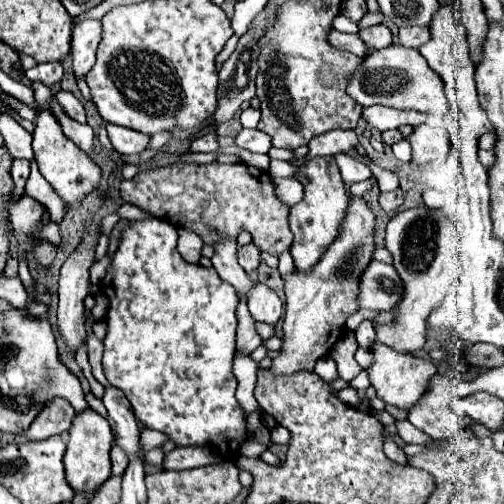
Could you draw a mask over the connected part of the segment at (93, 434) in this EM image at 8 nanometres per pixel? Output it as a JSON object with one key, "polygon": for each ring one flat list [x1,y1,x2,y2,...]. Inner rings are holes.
{"polygon":[[88,409,84,413,78,413,74,417,74,423,70,427,70,439,64,455,64,471,68,485,74,487,76,493,96,493,104,481,112,475,110,473,110,449,112,449,112,431,104,417,100,417,96,411]]}

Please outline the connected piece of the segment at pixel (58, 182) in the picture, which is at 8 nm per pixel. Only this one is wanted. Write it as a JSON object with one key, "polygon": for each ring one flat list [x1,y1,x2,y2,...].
{"polygon":[[40,111,36,117,36,129,32,133,32,149,40,173,64,201,66,209,78,209,82,199,98,187,102,179,100,167,84,151,80,151,68,137,62,135,60,123,56,121,54,115,50,115,50,111]]}

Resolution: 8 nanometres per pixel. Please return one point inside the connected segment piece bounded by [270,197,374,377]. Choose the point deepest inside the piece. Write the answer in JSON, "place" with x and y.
{"place":[318,303]}

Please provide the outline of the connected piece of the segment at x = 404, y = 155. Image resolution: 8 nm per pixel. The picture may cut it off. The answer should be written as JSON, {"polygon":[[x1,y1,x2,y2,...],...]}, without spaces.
{"polygon":[[402,139,402,141,394,143,394,145,392,145,392,151,394,151,394,155,396,155,396,159,398,159,398,161,410,161,412,147,406,143,406,139]]}

